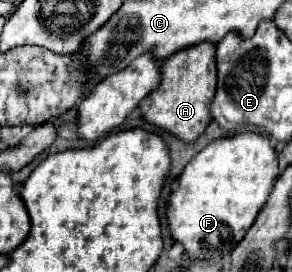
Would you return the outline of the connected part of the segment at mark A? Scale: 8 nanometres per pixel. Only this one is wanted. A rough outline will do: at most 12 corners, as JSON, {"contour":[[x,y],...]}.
{"contour":[[216,44],[178,50],[140,104],[184,142],[210,124]]}

